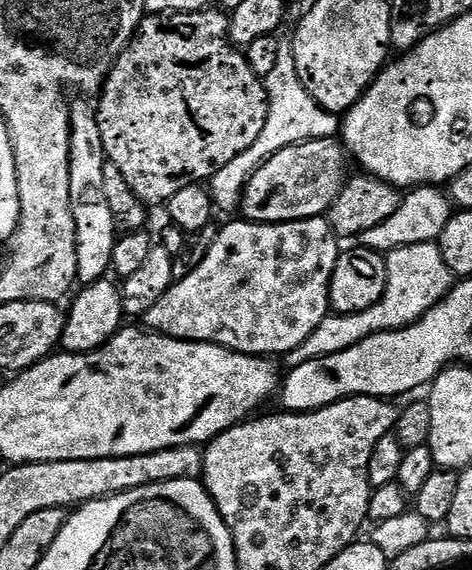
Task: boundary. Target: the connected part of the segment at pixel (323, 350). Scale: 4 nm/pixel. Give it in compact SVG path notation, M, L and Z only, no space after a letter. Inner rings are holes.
M422 242L421 244L402 246L390 251L386 255L386 260L387 287L381 296L381 300L377 300L377 304L373 304L373 308L369 308L360 314L341 314L321 320L321 324L314 330L313 336L309 336L309 340L305 340L305 344L293 348L285 355L285 362L287 362L286 365L288 367L300 366L311 358L336 354L361 340L365 340L369 336L380 334L386 330L400 330L406 326L412 326L419 318L423 318L427 312L433 309L452 288L453 275L451 269L445 264L445 260L441 256L441 252L435 242Z

